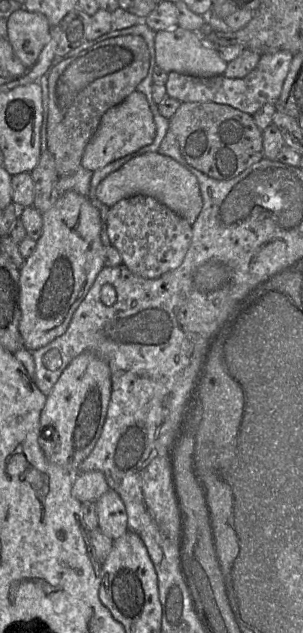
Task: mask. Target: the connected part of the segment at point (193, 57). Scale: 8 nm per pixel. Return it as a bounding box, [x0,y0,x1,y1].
[155,26,227,77]

